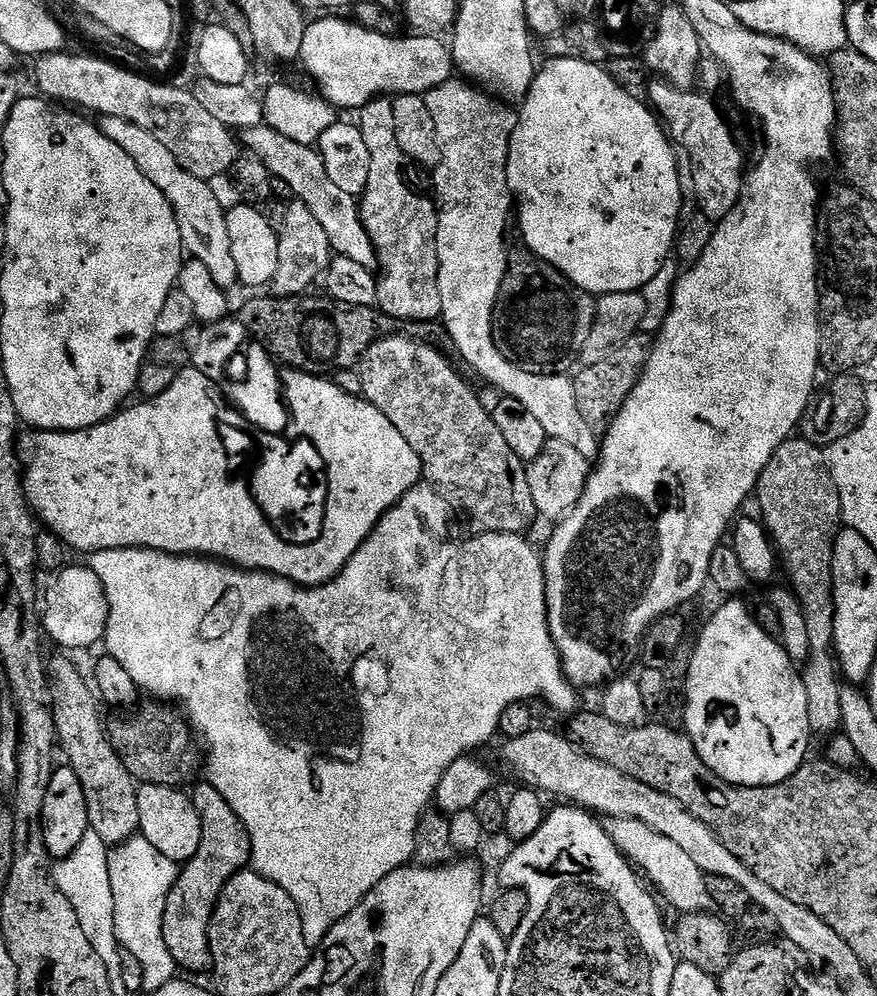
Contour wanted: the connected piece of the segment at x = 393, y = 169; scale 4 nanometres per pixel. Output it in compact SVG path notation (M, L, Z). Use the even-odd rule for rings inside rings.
M372 100L359 109L358 127L370 150L370 182L359 197L360 218L379 260L376 304L386 316L405 322L441 319L442 294L438 294L436 205L408 189L400 163L406 160L394 130L392 100Z

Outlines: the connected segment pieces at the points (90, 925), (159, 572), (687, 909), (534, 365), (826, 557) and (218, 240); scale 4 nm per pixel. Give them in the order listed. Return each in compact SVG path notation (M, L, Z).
M91 830L78 842L78 850L55 865L54 875L58 890L66 894L70 906L74 906L74 914L78 914L78 922L82 926L82 934L86 934L86 942L94 946L94 954L102 958L109 976L118 974L118 950L120 939L116 937L114 926L114 890L110 890L110 870L108 869L109 845L98 838Z
M427 482L415 484L382 517L376 529L368 535L364 545L356 551L354 558L350 558L350 562L346 562L346 566L340 573L330 583L320 584L316 588L303 587L290 582L286 578L276 576L272 572L253 572L247 568L237 568L215 558L171 556L168 552L155 552L149 548L111 548L110 550L91 553L90 560L92 561L90 561L90 567L97 574L98 578L101 579L101 584L105 588L105 594L109 604L109 620L102 641L103 647L108 647L105 648L107 655L113 656L126 669L126 674L130 674L130 678L134 678L134 682L138 687L147 693L147 695L148 692L152 695L149 697L159 698L164 702L181 700L184 703L185 709L183 708L183 711L186 713L186 719L192 725L195 735L199 737L203 747L206 749L207 783L213 784L218 790L218 794L222 794L222 798L226 798L226 802L230 802L230 810L234 810L234 814L238 814L238 818L242 818L244 828L250 834L250 842L252 843L251 867L259 876L264 876L268 880L273 880L278 886L282 886L282 890L286 890L286 894L290 894L294 906L298 906L298 914L302 918L302 934L306 934L306 942L309 946L318 946L321 944L330 934L332 927L338 922L342 922L342 918L346 918L346 914L353 912L364 901L366 894L370 894L370 890L374 890L374 886L378 886L378 882L382 882L382 878L386 878L394 870L405 867L415 857L418 822L423 818L425 812L429 811L430 805L433 803L436 795L438 782L442 782L442 774L446 774L446 770L450 770L450 766L454 762L458 762L465 759L469 754L475 753L472 752L475 748L482 747L492 735L495 737L499 733L500 719L502 718L502 713L506 711L506 706L545 700L556 712L568 712L567 714L572 714L577 711L577 689L564 674L564 668L560 665L560 656L556 653L556 647L550 634L548 602L546 590L544 589L544 565L538 552L535 552L524 541L525 537L520 534L515 536L511 536L510 534L496 536L494 540L496 545L493 546L492 552L488 552L487 546L480 541L483 540L480 538L473 539L476 541L473 544L466 545L465 548L459 548L458 545L450 542L448 538L448 527L451 526L452 520L454 521L452 509L434 491L431 484Z
M615 818L607 825L607 829L614 846L618 846L622 855L628 857L629 861L647 877L650 884L652 879L651 887L661 897L664 895L677 908L677 913L708 912L712 908L712 899L706 890L708 876L690 859L690 854L686 854L686 850L681 850L676 843L670 842L670 838L646 826L646 822L638 822L634 818Z
M527 247L512 248L508 253L508 269L496 299L496 317L492 320L492 329L498 350L514 366L526 370L531 376L562 376L568 367L577 363L580 351L590 338L590 330L596 321L597 297L590 292L583 292L544 260L539 260Z
M790 438L782 446L778 446L774 458L766 462L766 470L762 470L758 478L754 500L760 503L759 515L762 517L762 523L768 529L768 535L782 561L782 568L788 571L787 583L800 600L800 609L806 618L806 630L810 633L810 650L802 668L806 686L806 714L810 714L810 730L813 737L831 738L842 728L840 705L842 680L838 675L838 661L834 655L834 598L832 597L832 555L836 533L842 527L842 517L838 490L828 469L825 449L803 438Z
M113 116L99 117L98 127L106 134L106 138L110 138L110 142L118 142L118 146L122 146L122 150L134 158L138 170L142 170L142 174L146 174L146 178L150 178L158 190L162 190L176 215L178 230L184 239L185 253L191 259L202 262L202 266L208 268L208 273L220 288L231 290L232 287L237 287L238 266L234 266L234 254L230 254L226 208L225 205L220 205L219 198L212 193L213 185L185 170L178 158L174 158L174 154L170 154L170 150L166 150L166 146L162 146L154 134L150 134L150 130L142 130L142 126L134 126L134 122Z

